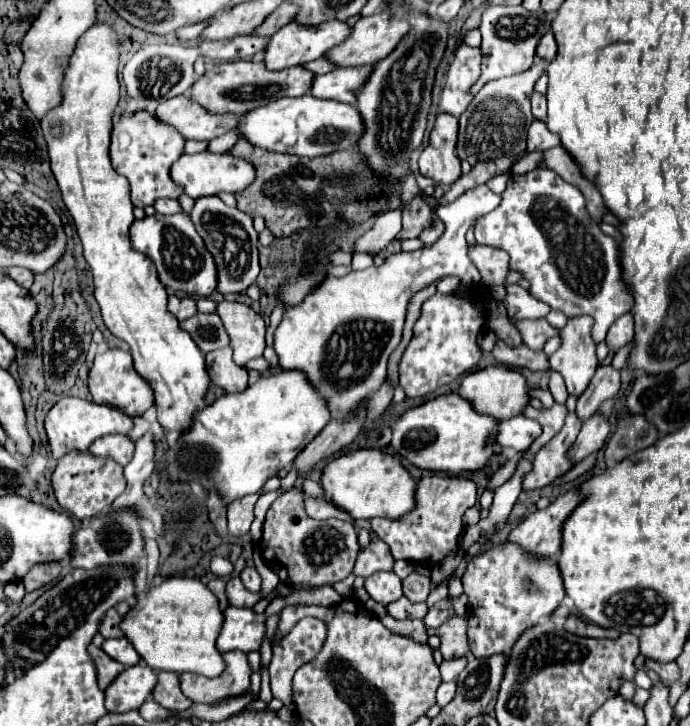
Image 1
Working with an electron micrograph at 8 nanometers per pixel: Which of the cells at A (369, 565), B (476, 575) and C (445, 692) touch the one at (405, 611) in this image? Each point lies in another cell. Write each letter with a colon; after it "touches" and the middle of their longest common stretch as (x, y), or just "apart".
A: apart
B: apart
C: apart

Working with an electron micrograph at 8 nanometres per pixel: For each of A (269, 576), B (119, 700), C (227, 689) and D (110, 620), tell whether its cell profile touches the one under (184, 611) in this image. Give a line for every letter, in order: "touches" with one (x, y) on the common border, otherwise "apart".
A: apart
B: touches (150, 666)
C: touches (208, 676)
D: touches (121, 623)

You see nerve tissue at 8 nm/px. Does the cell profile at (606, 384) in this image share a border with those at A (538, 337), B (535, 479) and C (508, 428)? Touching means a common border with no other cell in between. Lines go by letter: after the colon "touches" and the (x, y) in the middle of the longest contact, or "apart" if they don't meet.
A: apart
B: touches (578, 416)
C: apart

